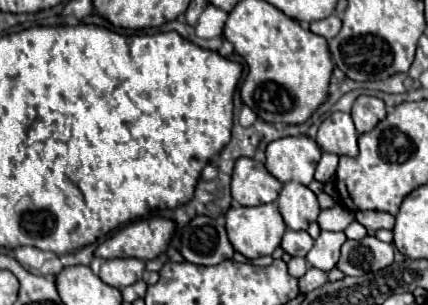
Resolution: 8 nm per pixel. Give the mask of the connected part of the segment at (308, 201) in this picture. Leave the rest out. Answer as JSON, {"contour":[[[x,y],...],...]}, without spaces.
{"contour":[[[287,182],[283,186],[277,204],[287,228],[291,230],[307,230],[321,212],[317,196],[307,186],[297,182]]]}

